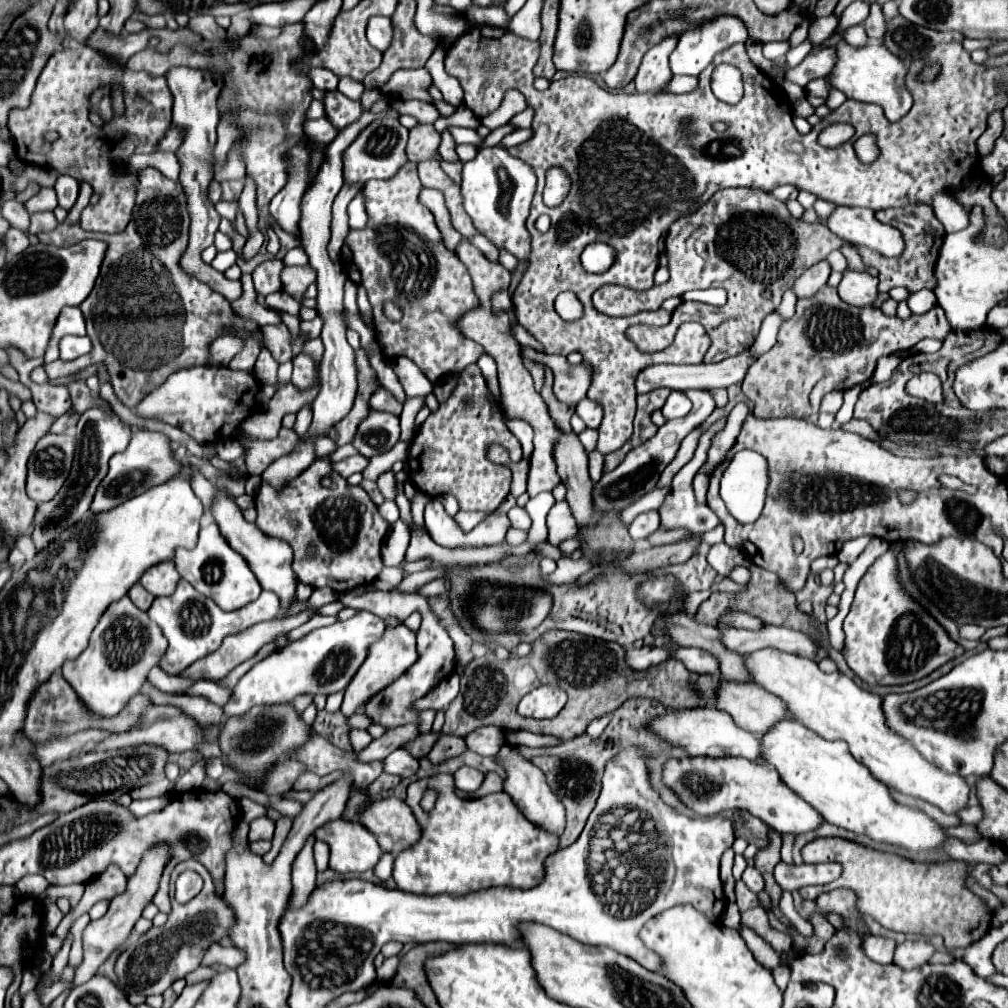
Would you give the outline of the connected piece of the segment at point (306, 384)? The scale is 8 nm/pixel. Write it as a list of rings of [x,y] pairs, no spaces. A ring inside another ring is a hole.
[[[300,353],[294,357],[294,373],[292,373],[292,381],[296,385],[296,389],[310,389],[310,385],[316,379],[316,365],[314,361],[310,361],[310,357],[306,357],[306,353]]]

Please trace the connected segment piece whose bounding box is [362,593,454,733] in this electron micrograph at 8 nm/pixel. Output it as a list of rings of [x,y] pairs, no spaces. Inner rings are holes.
[[[398,593],[396,601],[400,601],[400,605],[402,605],[402,609],[398,607],[400,615],[410,615],[414,611],[418,611],[422,615],[422,625],[418,629],[418,661],[406,673],[402,673],[402,677],[398,677],[392,685],[388,685],[384,691],[374,695],[362,711],[366,715],[370,715],[374,719],[374,723],[380,723],[388,729],[394,725],[404,725],[404,723],[414,721],[414,723],[418,723],[420,733],[430,733],[436,711],[432,711],[432,709],[414,711],[412,701],[424,697],[430,689],[434,689],[446,677],[446,673],[452,673],[452,669],[454,669],[454,643],[450,641],[450,637],[448,637],[446,629],[440,625],[440,621],[428,609],[428,601],[424,595]]]

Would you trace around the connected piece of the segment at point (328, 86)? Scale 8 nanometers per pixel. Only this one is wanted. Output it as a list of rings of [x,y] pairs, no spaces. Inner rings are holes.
[[[310,69],[308,77],[312,79],[314,87],[322,89],[322,91],[336,91],[338,81],[340,81],[338,75],[334,75],[334,73],[326,71],[326,69]]]

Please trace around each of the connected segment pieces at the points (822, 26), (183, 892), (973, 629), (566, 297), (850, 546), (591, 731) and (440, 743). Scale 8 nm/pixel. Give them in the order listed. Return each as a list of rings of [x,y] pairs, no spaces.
[[[828,15],[828,17],[816,19],[816,21],[812,23],[812,27],[810,27],[810,39],[812,39],[812,43],[818,45],[818,43],[822,43],[824,39],[832,37],[832,33],[834,33],[836,27],[838,27],[838,23],[840,23],[840,17],[836,17],[836,15]]]
[[[184,871],[176,879],[176,899],[180,903],[186,903],[192,897],[196,897],[196,893],[200,893],[200,889],[202,889],[202,877],[194,871]]]
[[[962,625],[958,631],[960,631],[962,639],[980,639],[986,629],[982,629],[978,625]]]
[[[562,291],[554,301],[554,309],[564,321],[576,321],[582,317],[584,311],[580,299],[572,291]]]
[[[860,537],[860,539],[854,539],[854,541],[848,541],[844,547],[842,547],[842,551],[838,553],[838,561],[842,561],[842,563],[852,563],[862,551],[864,551],[864,547],[868,545],[868,541],[870,541],[872,537]]]
[[[606,713],[606,715],[602,715],[602,717],[598,717],[598,719],[594,719],[592,723],[590,723],[590,727],[588,727],[588,735],[592,737],[592,739],[596,739],[604,729],[606,729],[606,725],[610,723],[610,715]]]
[[[440,735],[438,741],[434,743],[432,751],[428,753],[428,759],[430,759],[434,765],[438,765],[438,763],[442,763],[442,761],[446,761],[446,759],[450,759],[450,757],[460,755],[464,749],[466,749],[466,745],[464,745],[464,739],[462,739],[462,737]]]

